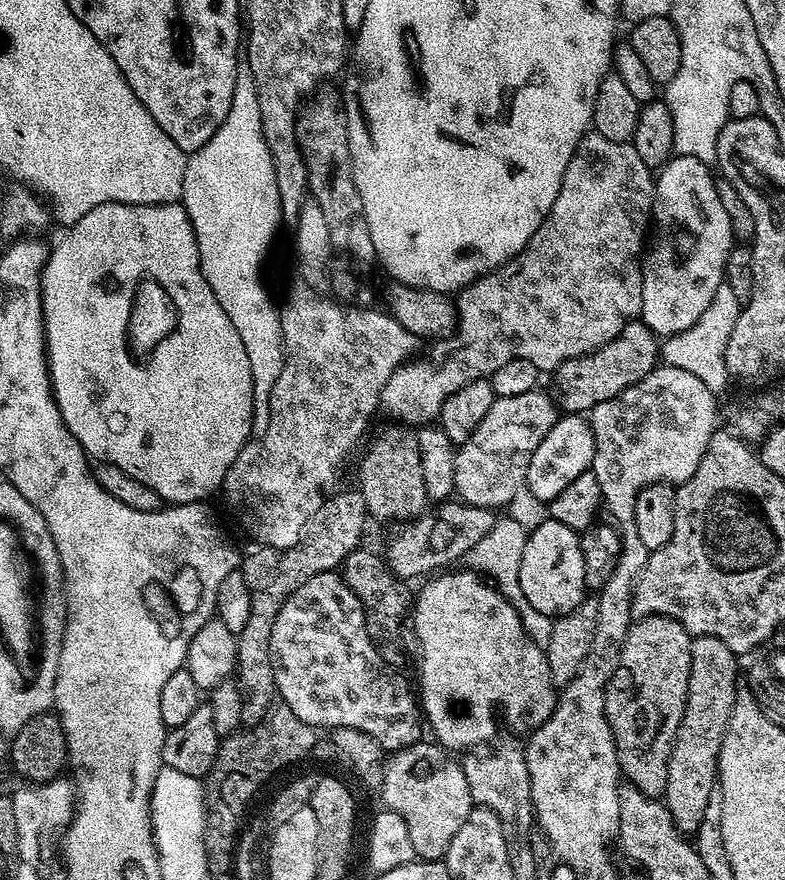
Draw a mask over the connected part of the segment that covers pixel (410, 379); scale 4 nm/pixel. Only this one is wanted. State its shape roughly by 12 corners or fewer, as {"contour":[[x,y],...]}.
{"contour":[[583,136],[513,260],[379,407],[428,426],[511,360],[552,374],[642,310],[653,169]]}

